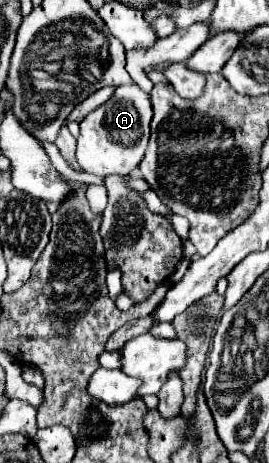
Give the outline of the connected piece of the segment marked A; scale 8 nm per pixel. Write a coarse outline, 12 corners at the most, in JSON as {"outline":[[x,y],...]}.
{"outline":[[118,86],[80,122],[76,160],[130,174],[150,138],[150,96]]}

